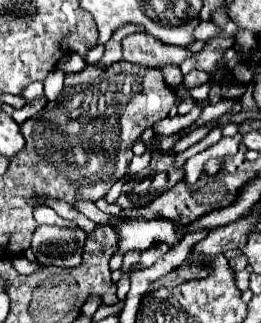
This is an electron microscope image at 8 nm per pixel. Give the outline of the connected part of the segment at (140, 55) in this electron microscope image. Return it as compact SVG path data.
M134 33L124 37L122 41L122 59L134 65L148 65L148 67L164 67L164 65L180 65L184 59L192 57L194 53L180 47L160 45L154 37L146 33Z

